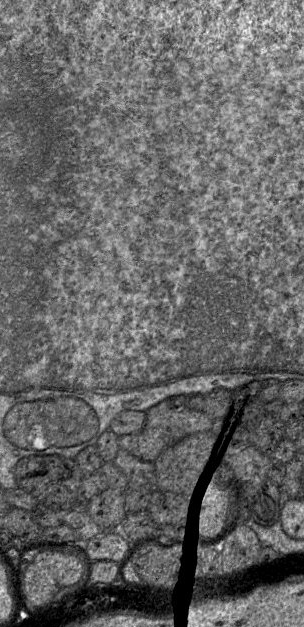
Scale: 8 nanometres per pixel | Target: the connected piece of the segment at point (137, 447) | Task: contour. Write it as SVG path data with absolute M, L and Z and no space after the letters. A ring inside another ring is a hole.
M162 401L152 406L146 412L143 428L134 434L118 436L121 449L146 462L153 462L168 446L180 439L197 432L206 432L210 428L211 418L202 411L195 411L186 407L176 407L170 401Z

